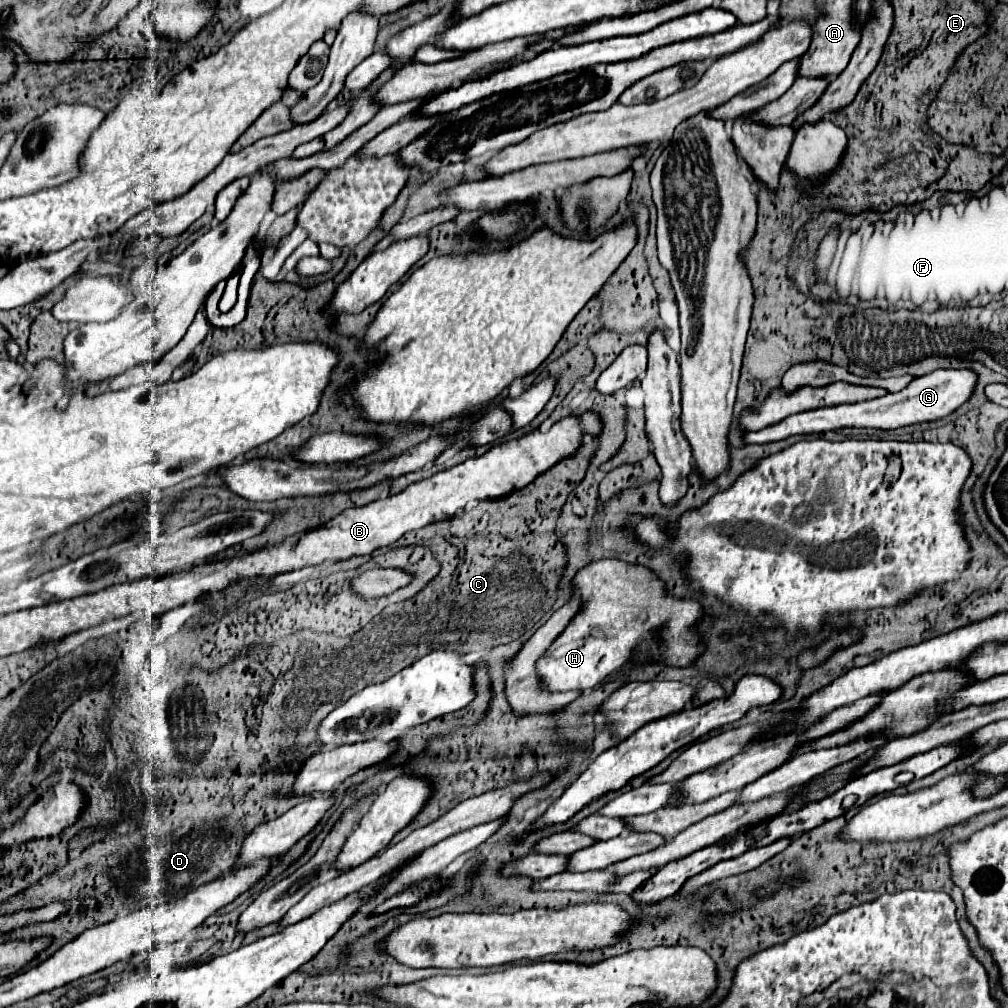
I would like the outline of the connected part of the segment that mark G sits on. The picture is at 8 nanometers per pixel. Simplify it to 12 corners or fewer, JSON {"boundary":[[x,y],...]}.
{"boundary":[[937,369],[885,397],[785,417],[745,443],[841,427],[897,429],[967,403],[973,369]]}

